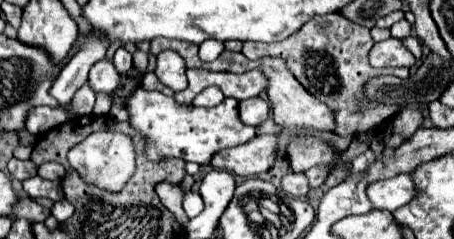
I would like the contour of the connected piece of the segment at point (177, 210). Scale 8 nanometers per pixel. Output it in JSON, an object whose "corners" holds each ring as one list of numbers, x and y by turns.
{"corners":[[159,182,155,186,155,192,159,196,159,200,163,202,163,206,177,218,177,222,187,222,187,214,183,210,183,188,179,184,171,184,171,182]]}

